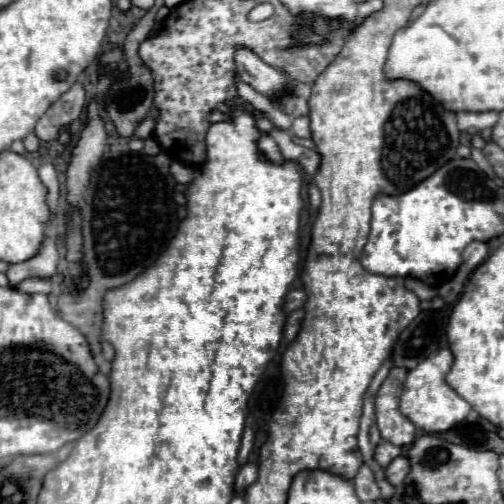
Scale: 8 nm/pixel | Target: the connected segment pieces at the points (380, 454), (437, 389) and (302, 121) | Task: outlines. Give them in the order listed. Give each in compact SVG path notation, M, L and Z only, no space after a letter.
M381 441L379 445L377 445L377 449L375 449L375 459L377 459L377 463L381 465L381 467L387 467L395 457L399 457L403 453L403 449L401 447L395 447L395 445L391 445L391 443L387 443L387 441Z
M441 349L439 353L427 357L427 361L421 361L413 371L409 371L403 383L399 411L425 433L443 433L461 421L475 422L483 418L445 383L445 375L449 373L451 363L453 363L453 353L449 349Z
M297 117L297 119L293 119L291 131L293 131L295 137L309 137L311 135L311 131L309 131L309 117Z

